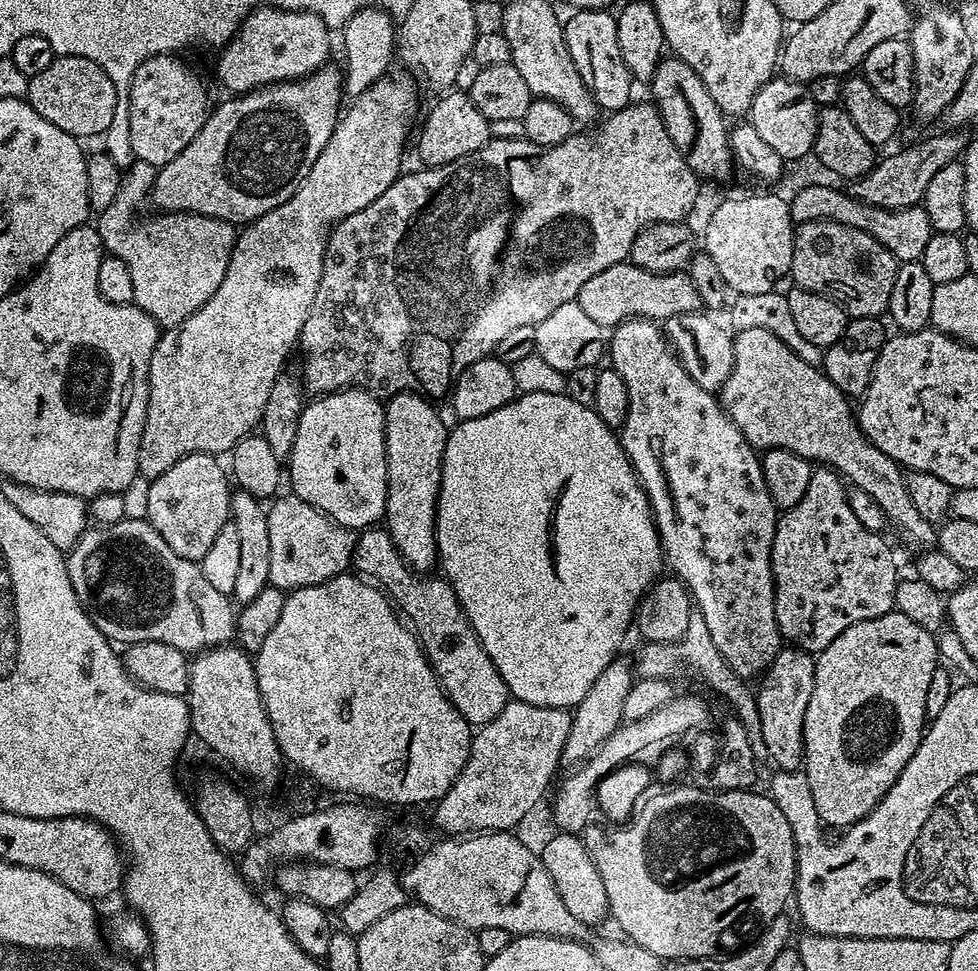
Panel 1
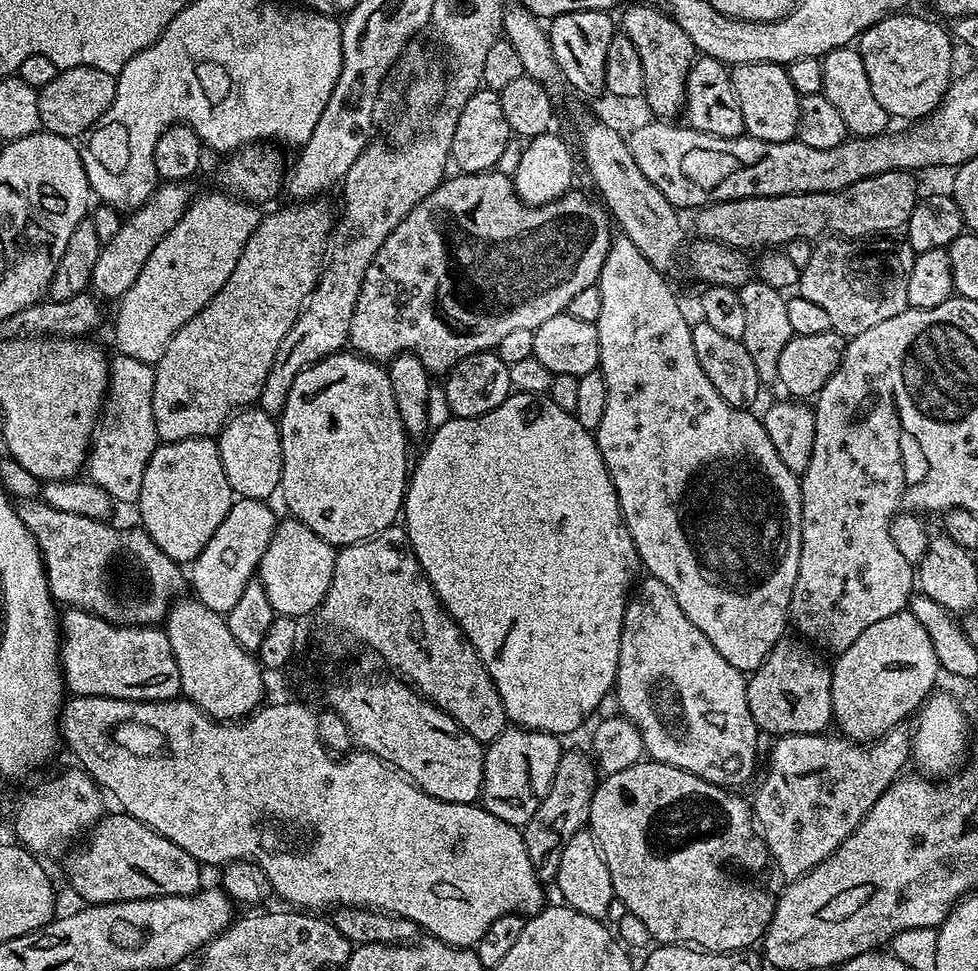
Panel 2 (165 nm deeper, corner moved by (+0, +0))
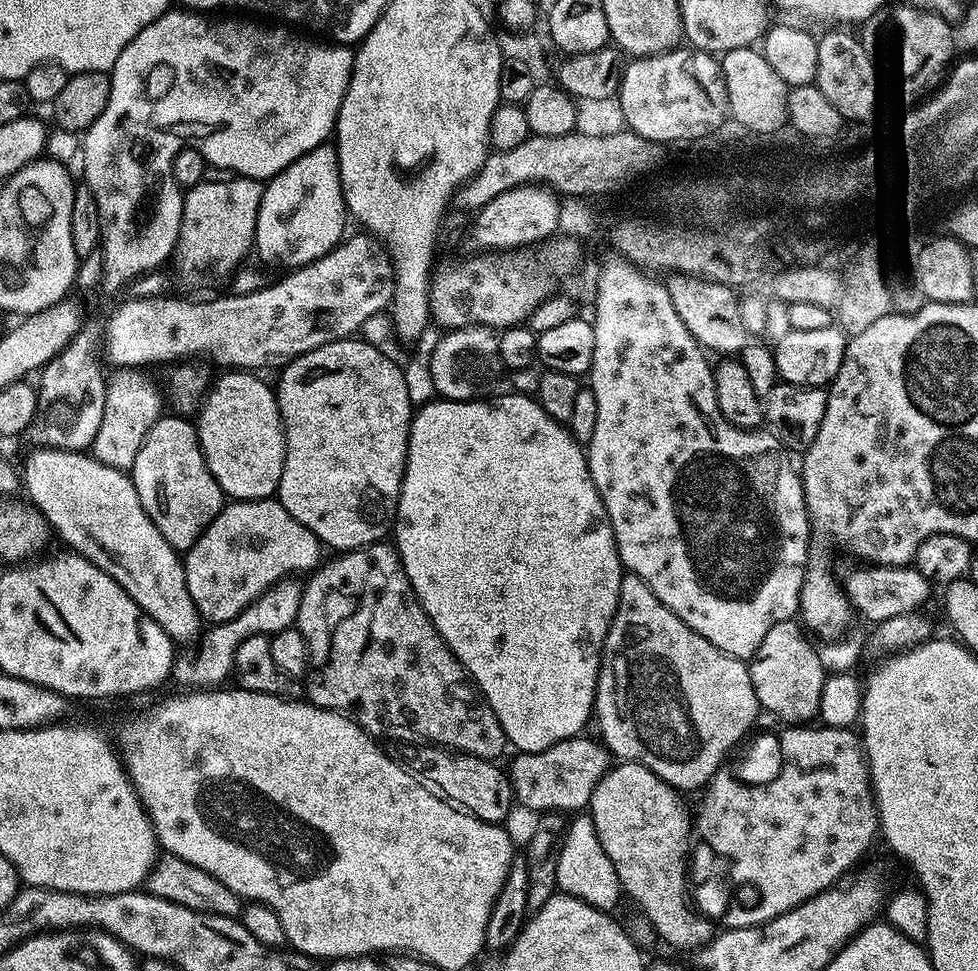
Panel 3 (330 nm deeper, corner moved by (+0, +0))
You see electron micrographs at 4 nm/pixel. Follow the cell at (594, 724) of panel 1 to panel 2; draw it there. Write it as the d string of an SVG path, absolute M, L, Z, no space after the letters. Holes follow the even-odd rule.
M565 751L561 755L558 770L554 770L554 782L550 782L550 790L546 790L546 798L542 798L538 810L534 810L534 818L530 818L530 822L522 828L526 854L530 854L530 866L534 866L537 880L555 881L558 865L562 863L562 850L566 850L566 842L570 842L574 834L585 831L590 802L594 798L597 783L596 761L587 751Z

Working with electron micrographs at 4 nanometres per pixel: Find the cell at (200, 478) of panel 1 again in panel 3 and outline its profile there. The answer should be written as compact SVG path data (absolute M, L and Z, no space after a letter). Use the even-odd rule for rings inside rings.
M161 415L146 434L130 475L146 514L154 526L158 526L158 534L162 534L172 548L183 554L194 546L194 542L198 542L198 538L202 538L206 526L214 522L224 507L226 497L206 466L197 425L193 421L191 424L183 415L175 415Z

